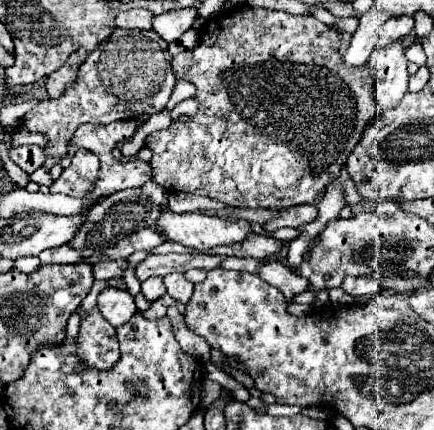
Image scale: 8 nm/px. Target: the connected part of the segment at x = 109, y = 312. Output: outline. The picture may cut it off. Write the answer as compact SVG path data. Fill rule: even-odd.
M114 287L104 289L98 295L98 309L112 327L126 325L138 313L134 297L128 291L120 291Z

